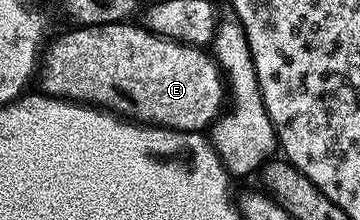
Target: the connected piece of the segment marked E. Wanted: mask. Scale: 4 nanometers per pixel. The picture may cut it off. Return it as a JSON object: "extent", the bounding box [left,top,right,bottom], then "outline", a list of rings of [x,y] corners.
{"extent":[38,24,226,134],"outline":[[[121,24],[119,26],[81,26],[72,28],[69,34],[64,34],[56,43],[49,45],[42,54],[42,65],[38,70],[38,86],[50,98],[67,98],[73,102],[103,108],[125,120],[131,120],[145,126],[158,126],[161,130],[177,130],[183,134],[198,134],[207,131],[220,117],[226,106],[226,78],[215,57],[207,49],[198,46],[183,46],[171,42],[169,38],[160,38],[144,29],[140,24]]]}

